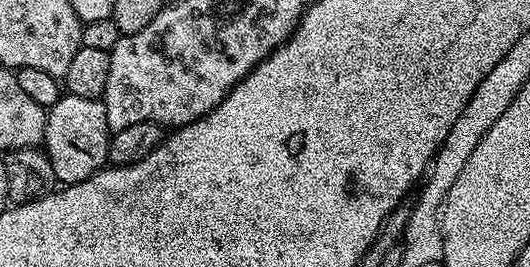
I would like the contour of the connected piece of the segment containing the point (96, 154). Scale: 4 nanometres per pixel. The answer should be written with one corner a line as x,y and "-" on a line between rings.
63,93
62,99
46,111
46,141
44,153
51,162
55,179
62,186
75,186
88,180
96,171
107,165
110,156
110,135
112,133
108,124
110,111
102,98
85,98
75,94

